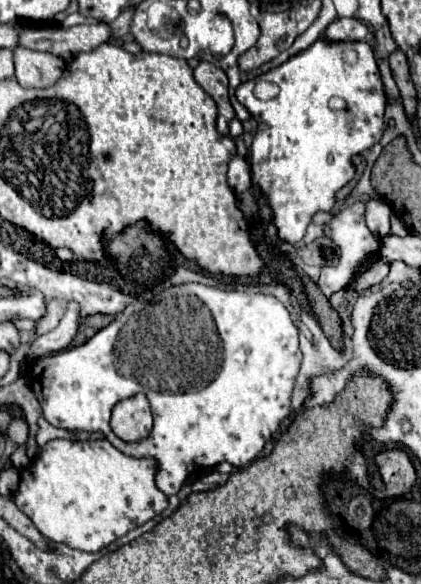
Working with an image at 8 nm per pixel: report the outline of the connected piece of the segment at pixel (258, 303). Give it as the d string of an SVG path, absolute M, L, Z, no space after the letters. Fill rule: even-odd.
M182 284L182 286L174 286L174 288L168 288L168 290L164 290L164 292L162 292L162 294L158 294L158 296L154 296L154 298L152 298L152 302L146 302L146 304L130 304L130 306L128 306L128 308L126 308L126 310L124 310L124 312L122 312L122 314L118 314L118 318L120 318L120 316L122 316L122 322L118 322L118 320L116 320L116 322L112 322L112 324L110 324L110 326L106 326L106 328L102 328L102 330L100 330L100 332L96 332L96 334L94 334L94 336L92 336L92 338L90 338L90 340L88 340L88 342L86 342L86 344L82 344L82 346L76 346L76 348L68 348L68 350L62 350L62 352L56 352L56 354L50 354L50 356L42 356L42 358L38 358L38 360L36 360L36 362L34 362L34 366L32 366L32 390L34 390L34 394L36 394L36 398L38 398L38 402L40 402L40 406L42 406L42 412L44 412L44 418L46 418L46 420L48 420L48 422L50 422L50 424L52 424L52 426L58 426L58 428L64 428L64 430L72 430L72 432L78 432L78 430L84 430L84 432L102 432L102 434L104 434L104 436L106 436L106 438L108 438L108 442L114 442L114 446L118 446L118 450L122 450L122 452L124 452L124 454L130 454L130 456L132 456L132 458L154 458L154 460L156 460L156 462L158 462L158 478L156 478L156 486L158 486L158 488L160 488L160 490L162 490L162 492L164 492L164 494L166 494L166 496L172 496L172 494L178 494L178 490L180 490L180 488L182 488L182 484L184 484L184 482L186 482L186 478L188 478L188 474L190 474L190 466L202 466L202 468L212 468L212 466L216 466L216 464L220 464L220 462L224 462L224 460L226 460L226 462L230 462L230 464L234 464L234 466L236 466L236 468L244 468L244 466L246 466L246 464L250 464L250 462L252 462L252 460L254 460L254 458L256 458L256 456L258 456L258 454L260 454L260 452L262 452L262 448L264 448L264 444L266 444L266 440L268 440L268 438L270 438L270 436L272 436L272 432L274 432L274 430L276 430L276 428L278 428L278 426L280 426L280 422L282 422L282 420L284 420L284 418L286 418L286 416L288 416L288 414L290 414L290 398L292 398L292 388L294 388L294 382L296 382L296 374L298 374L298 368L300 368L300 360L302 360L302 354L300 354L300 350L298 350L298 328L296 328L296 326L294 326L294 322L292 322L292 318L290 318L290 312L288 312L288 310L286 310L286 308L284 308L284 304L282 304L282 302L280 302L280 300L276 300L276 298L274 298L274 296L266 296L266 294L250 294L250 292L224 292L224 290L218 290L218 288L210 288L210 286L204 286L204 284ZM210 320L214 320L214 324L216 324L216 330L218 330L218 338L212 338L212 322L210 322ZM138 392L142 392L142 394L146 394L146 398L148 398L148 402L150 402L150 408L152 408L152 412L154 412L154 430L152 430L152 434L150 434L150 436L148 436L148 438L146 438L146 440L142 440L142 442L136 442L136 444L128 444L128 442L122 442L122 440L120 440L120 438L118 438L118 437L117 437L117 436L116 436L116 435L115 435L115 434L114 434L114 433L113 433L113 431L112 431L112 429L111 429L111 427L110 427L110 418L111 418L111 414L112 414L112 408L114 408L114 406L116 406L116 404L118 404L118 402L120 402L120 400L124 400L124 398L130 398L130 396L134 396L134 394L138 394Z

